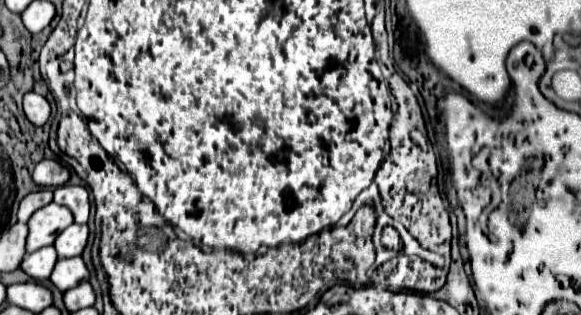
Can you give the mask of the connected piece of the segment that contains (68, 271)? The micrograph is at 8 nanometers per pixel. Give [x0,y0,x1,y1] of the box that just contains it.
[51,256,89,292]

